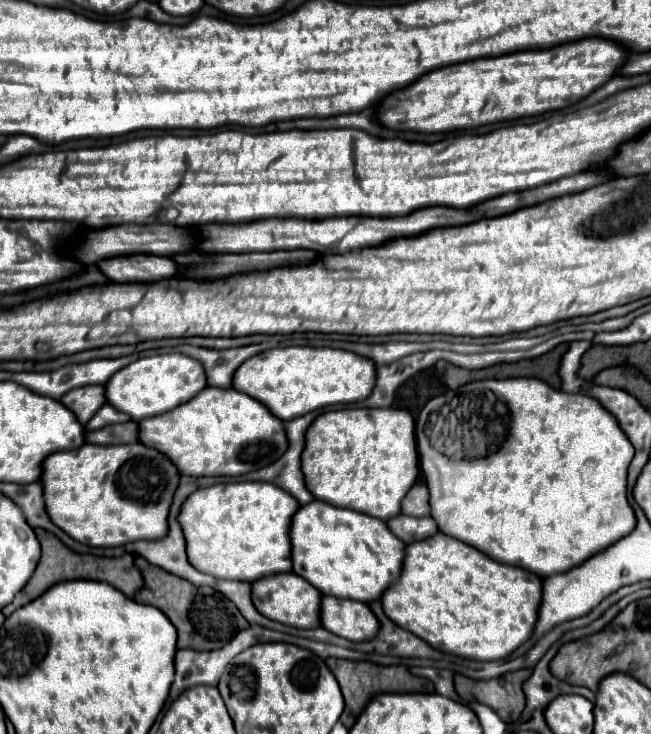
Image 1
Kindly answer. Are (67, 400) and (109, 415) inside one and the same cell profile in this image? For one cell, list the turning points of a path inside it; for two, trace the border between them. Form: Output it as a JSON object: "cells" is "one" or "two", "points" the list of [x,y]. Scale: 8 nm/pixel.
{"cells":"two","points":[[85,427],[87,425],[87,422],[89,422],[89,420],[91,420],[91,418],[99,411],[99,408],[102,408],[103,404],[106,403]]}

